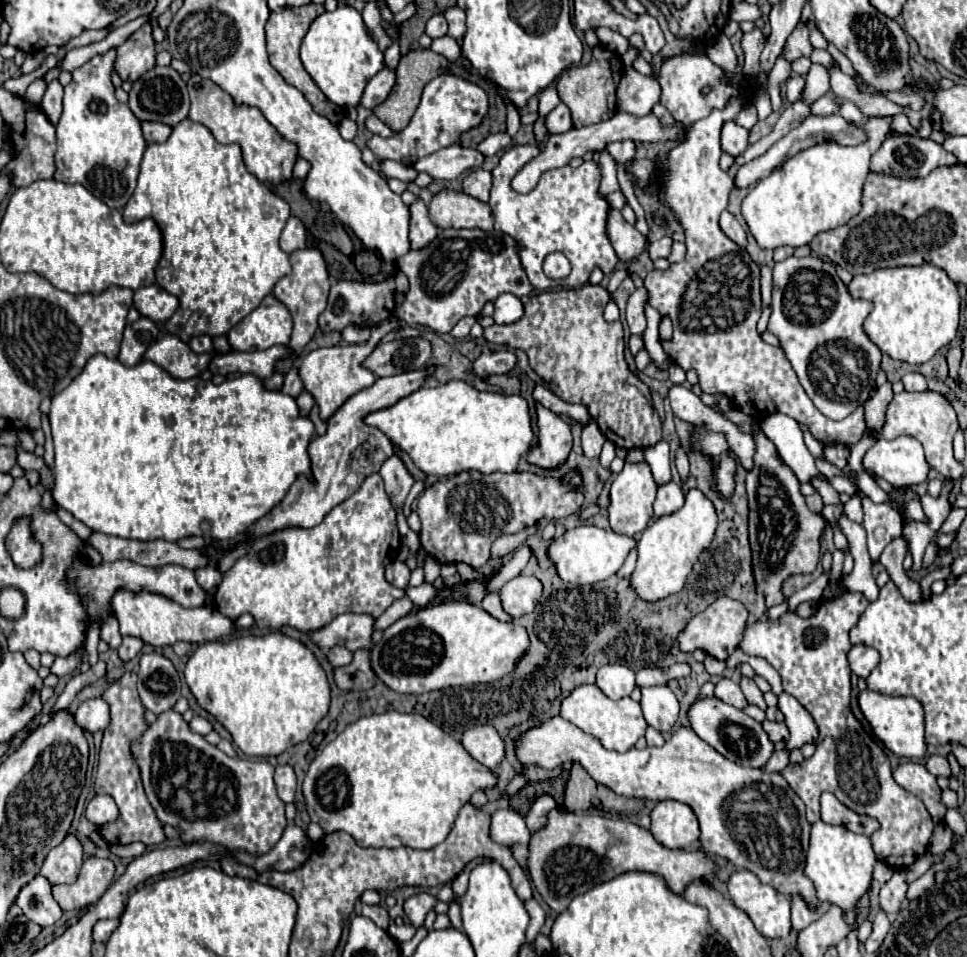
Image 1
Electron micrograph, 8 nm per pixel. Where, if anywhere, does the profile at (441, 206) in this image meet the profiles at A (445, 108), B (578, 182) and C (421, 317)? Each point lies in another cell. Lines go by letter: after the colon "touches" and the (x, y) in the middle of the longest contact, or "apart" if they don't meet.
A: apart
B: touches (492, 214)
C: touches (467, 227)

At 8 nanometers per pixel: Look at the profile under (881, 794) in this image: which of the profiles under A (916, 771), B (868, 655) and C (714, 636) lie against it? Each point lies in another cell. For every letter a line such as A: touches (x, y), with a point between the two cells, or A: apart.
A: touches (916, 796)
B: touches (847, 659)
C: touches (742, 635)

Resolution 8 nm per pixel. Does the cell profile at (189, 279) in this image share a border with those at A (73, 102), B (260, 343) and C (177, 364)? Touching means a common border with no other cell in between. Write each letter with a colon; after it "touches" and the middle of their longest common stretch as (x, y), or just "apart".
A: touches (137, 177)
B: touches (248, 313)
C: touches (178, 337)

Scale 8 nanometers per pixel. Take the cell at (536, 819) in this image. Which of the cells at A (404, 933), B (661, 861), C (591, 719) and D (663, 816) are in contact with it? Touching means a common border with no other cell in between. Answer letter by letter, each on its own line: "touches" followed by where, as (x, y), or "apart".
A: apart
B: touches (546, 818)
C: apart
D: apart

